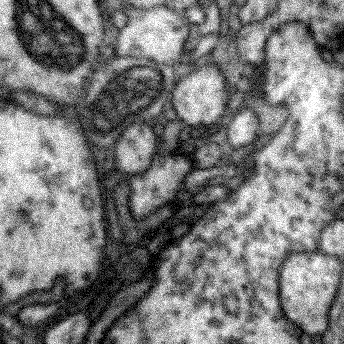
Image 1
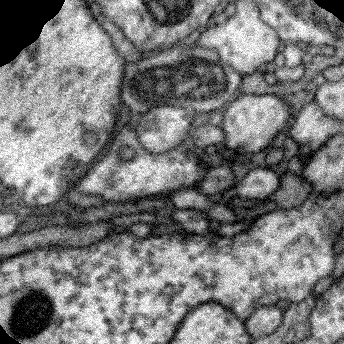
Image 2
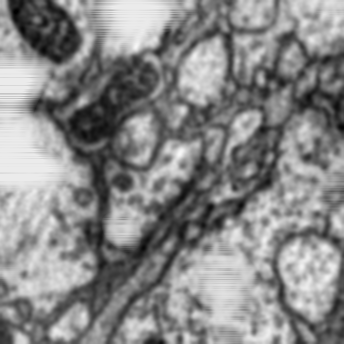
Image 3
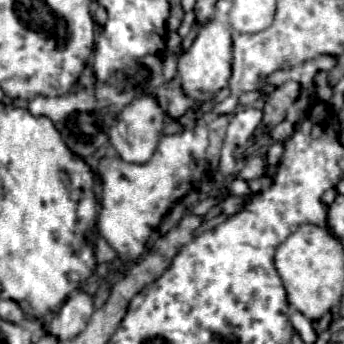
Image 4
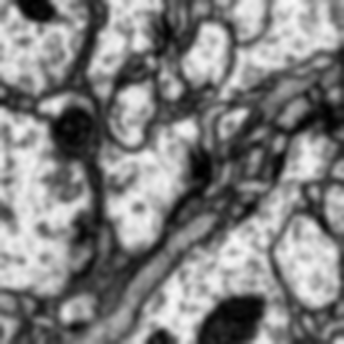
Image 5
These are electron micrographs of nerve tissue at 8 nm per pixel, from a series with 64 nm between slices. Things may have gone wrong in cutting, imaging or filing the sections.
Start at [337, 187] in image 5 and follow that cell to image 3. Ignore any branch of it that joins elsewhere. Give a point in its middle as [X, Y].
[341, 220]

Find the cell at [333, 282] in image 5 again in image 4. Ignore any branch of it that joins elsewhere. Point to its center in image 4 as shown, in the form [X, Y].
[312, 263]

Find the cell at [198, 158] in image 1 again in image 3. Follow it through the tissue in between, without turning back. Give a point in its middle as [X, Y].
[214, 137]

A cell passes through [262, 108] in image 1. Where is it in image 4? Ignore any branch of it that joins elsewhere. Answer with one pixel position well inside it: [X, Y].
[278, 104]

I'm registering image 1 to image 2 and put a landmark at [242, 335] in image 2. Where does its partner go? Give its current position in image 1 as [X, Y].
[328, 258]

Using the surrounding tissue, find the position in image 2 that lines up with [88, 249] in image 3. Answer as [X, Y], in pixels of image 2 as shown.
[58, 176]

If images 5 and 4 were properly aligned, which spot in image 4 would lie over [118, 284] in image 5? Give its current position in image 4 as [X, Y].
[111, 279]

